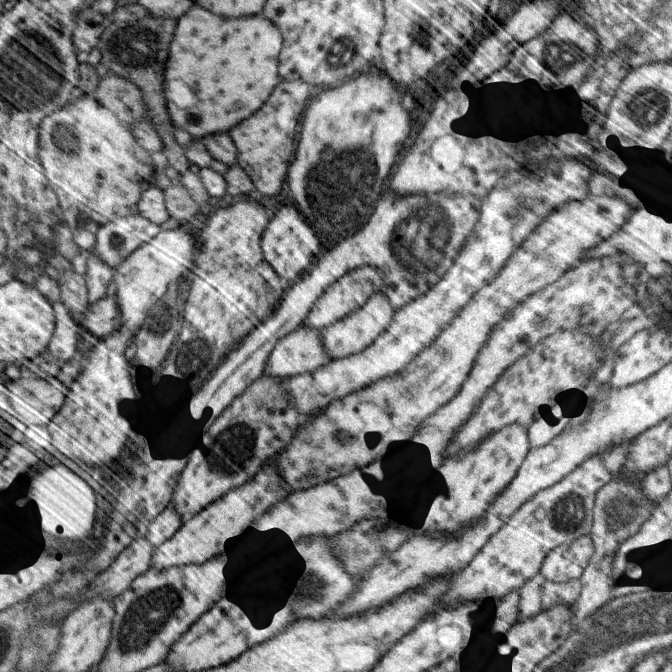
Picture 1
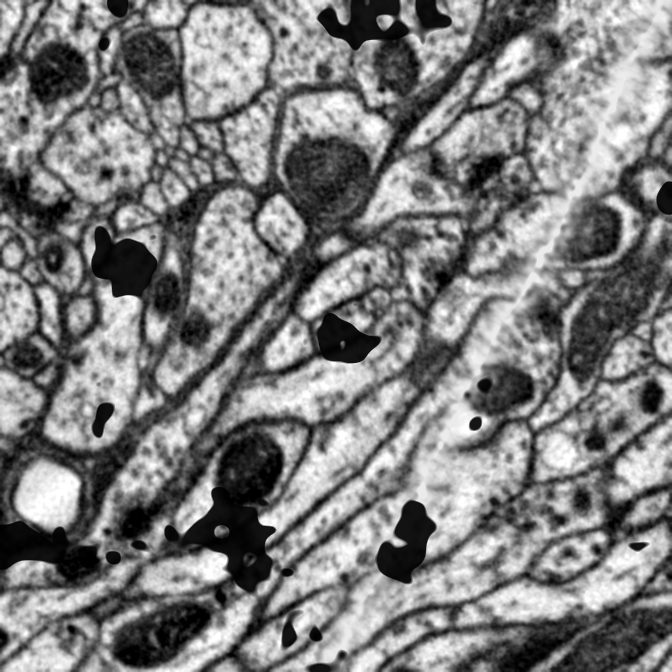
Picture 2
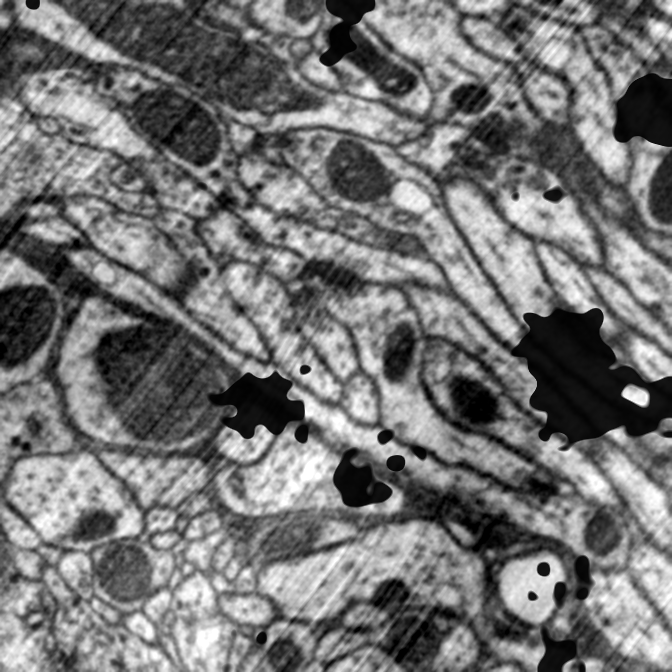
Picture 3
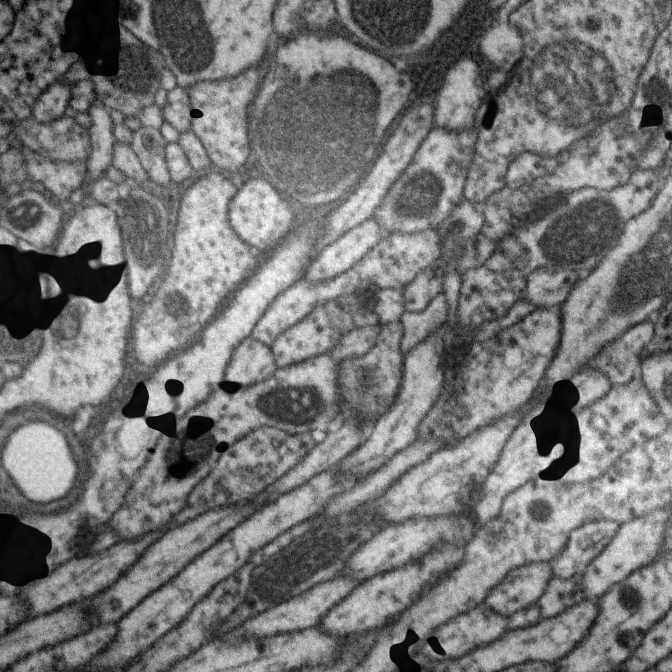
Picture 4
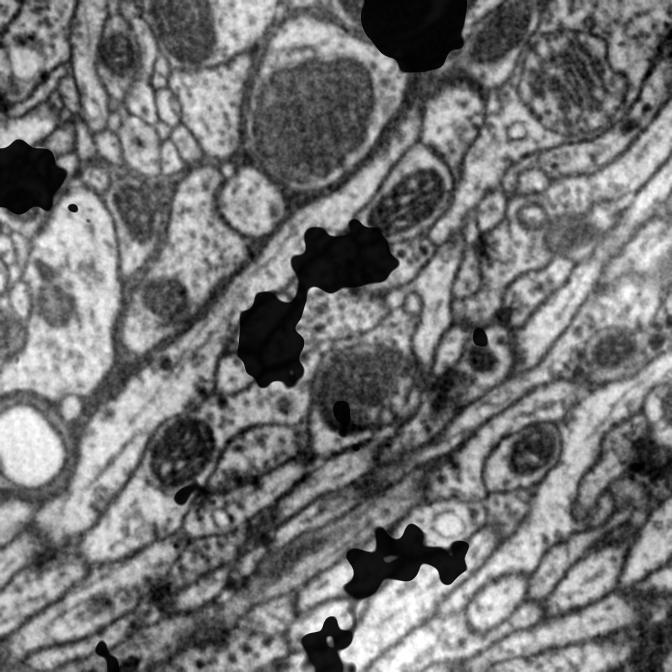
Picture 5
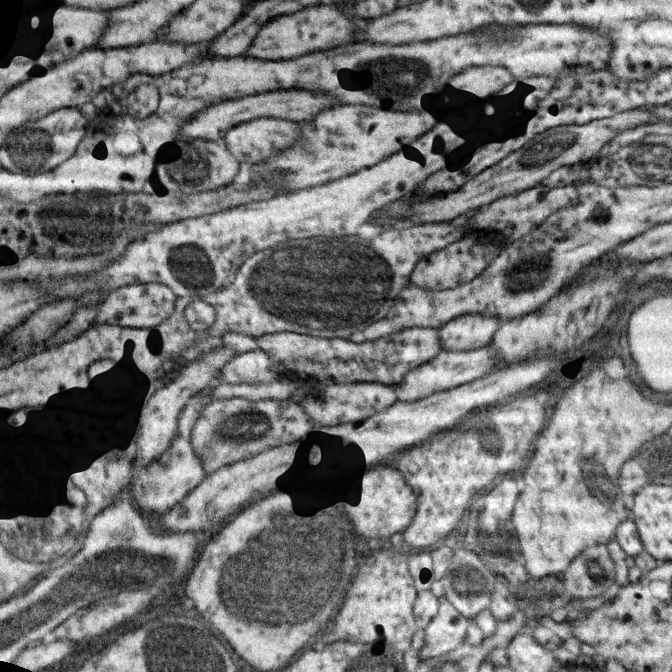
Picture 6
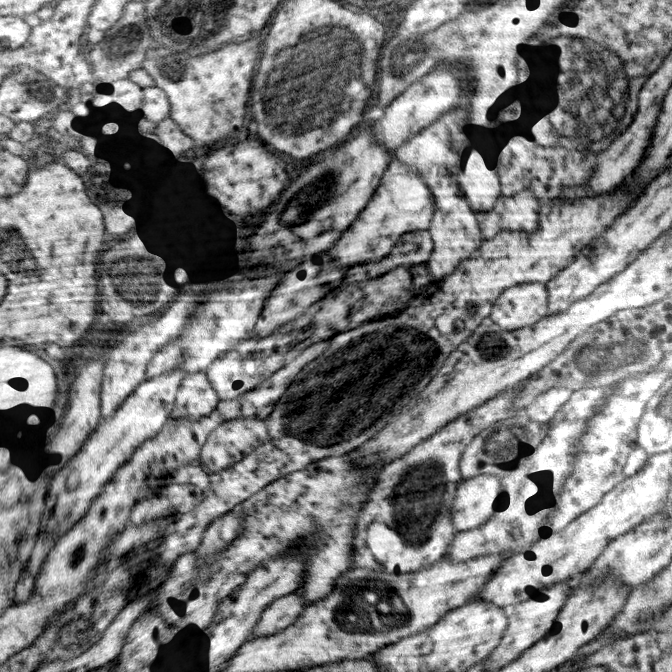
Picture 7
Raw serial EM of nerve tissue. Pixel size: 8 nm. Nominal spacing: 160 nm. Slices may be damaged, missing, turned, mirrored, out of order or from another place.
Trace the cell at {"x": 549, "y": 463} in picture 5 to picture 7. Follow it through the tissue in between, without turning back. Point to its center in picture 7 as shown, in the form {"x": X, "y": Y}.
{"x": 500, "y": 446}

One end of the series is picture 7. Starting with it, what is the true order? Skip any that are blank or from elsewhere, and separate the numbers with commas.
7, 6, 5, 4, 3, 2, 1

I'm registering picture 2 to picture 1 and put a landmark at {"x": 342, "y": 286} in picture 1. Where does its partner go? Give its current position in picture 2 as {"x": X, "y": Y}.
{"x": 347, "y": 275}

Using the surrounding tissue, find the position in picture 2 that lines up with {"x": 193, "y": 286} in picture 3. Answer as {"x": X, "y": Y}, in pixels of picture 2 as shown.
{"x": 400, "y": 206}

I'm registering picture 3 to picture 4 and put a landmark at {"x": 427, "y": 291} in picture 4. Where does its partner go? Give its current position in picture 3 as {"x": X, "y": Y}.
{"x": 275, "y": 257}

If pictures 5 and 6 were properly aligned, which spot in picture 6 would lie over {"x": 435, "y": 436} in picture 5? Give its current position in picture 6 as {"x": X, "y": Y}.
{"x": 260, "y": 215}

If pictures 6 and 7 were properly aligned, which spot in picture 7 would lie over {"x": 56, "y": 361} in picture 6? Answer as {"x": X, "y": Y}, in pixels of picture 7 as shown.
{"x": 586, "y": 237}

